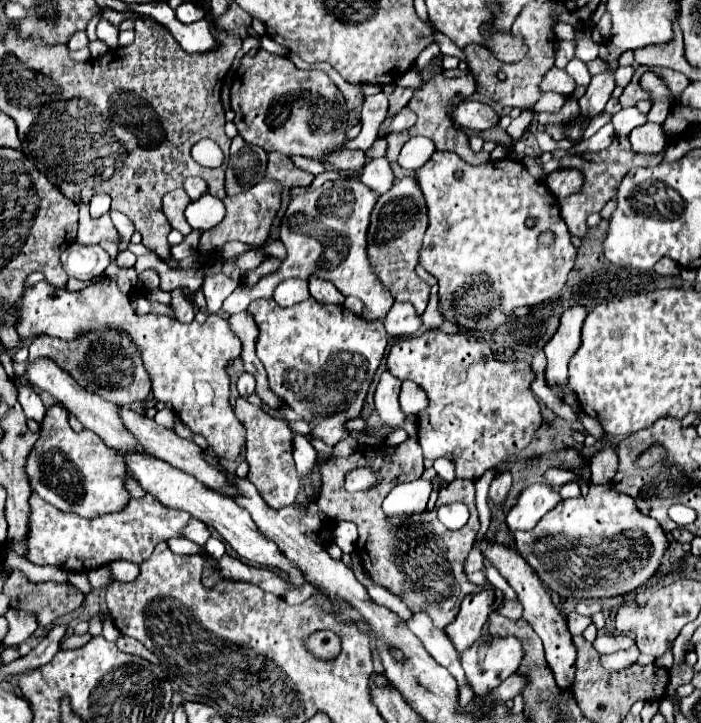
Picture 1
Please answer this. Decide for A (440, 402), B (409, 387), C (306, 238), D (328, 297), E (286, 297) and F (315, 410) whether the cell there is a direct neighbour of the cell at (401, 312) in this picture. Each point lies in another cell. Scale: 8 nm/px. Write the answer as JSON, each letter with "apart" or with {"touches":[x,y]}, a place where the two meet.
{"A":{"touches":[409,336]},"B":"apart","C":{"touches":[388,310]},"D":"apart","E":"apart","F":{"touches":[385,329]}}

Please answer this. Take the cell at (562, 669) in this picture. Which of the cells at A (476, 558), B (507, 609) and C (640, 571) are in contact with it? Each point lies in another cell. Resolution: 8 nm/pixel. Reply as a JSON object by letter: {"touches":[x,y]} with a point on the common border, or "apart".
{"A":{"touches":[480,550]},"B":{"touches":[522,607]},"C":{"touches":[530,566]}}

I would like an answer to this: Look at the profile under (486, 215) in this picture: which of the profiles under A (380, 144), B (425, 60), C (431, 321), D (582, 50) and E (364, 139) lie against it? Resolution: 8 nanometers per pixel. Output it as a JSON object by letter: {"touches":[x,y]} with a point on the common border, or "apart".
{"A":"apart","B":"apart","C":{"touches":[438,307]},"D":"apart","E":"apart"}

